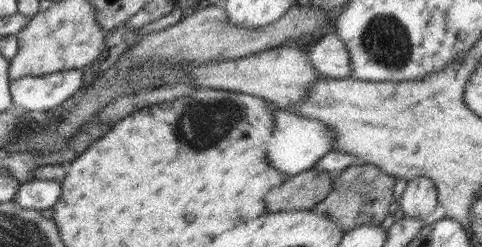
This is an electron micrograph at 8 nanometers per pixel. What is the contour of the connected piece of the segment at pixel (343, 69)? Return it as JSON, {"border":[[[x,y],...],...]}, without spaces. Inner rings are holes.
{"border":[[[325,32],[320,34],[319,41],[315,41],[311,47],[306,47],[312,67],[318,70],[320,76],[331,78],[347,78],[352,76],[350,56],[345,43],[336,35]]]}

